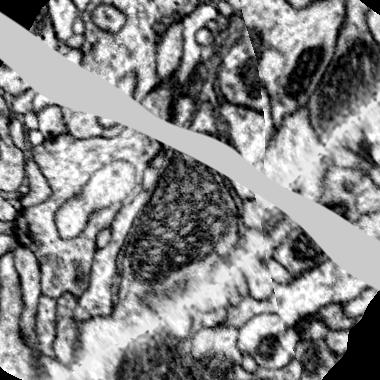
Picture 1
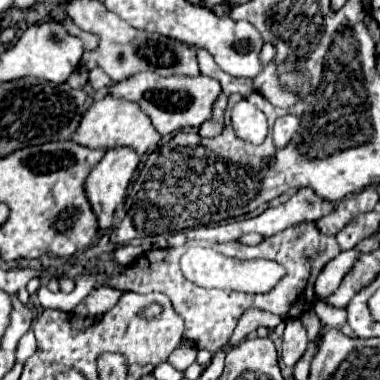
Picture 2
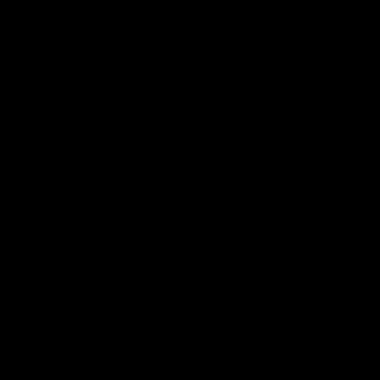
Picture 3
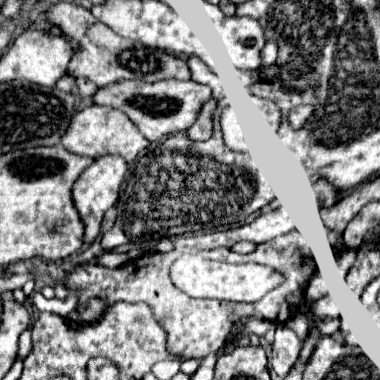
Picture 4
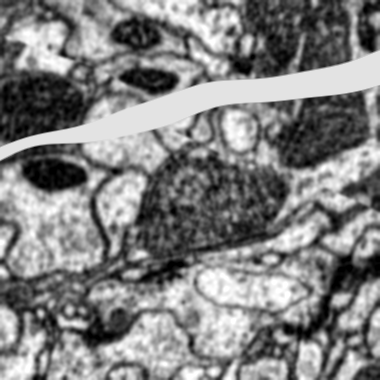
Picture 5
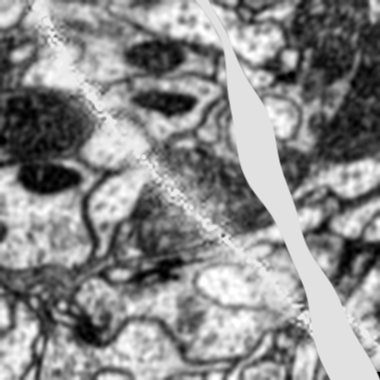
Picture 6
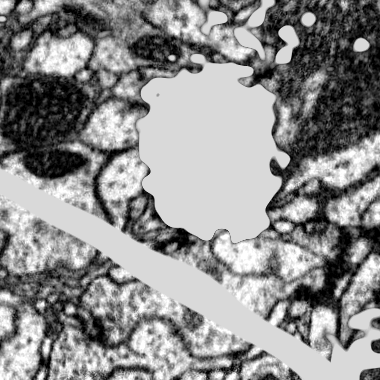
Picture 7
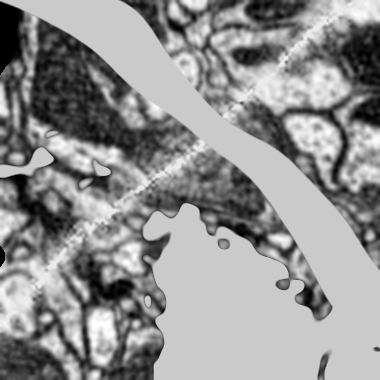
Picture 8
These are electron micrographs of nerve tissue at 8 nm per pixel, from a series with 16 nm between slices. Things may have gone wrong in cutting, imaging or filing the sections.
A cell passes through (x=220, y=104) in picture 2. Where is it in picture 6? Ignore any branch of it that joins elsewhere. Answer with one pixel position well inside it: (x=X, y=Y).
(x=209, y=134)

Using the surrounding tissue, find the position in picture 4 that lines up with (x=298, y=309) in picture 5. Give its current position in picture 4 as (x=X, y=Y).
(x=275, y=297)

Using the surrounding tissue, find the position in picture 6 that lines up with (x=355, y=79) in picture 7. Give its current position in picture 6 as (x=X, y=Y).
(x=375, y=93)

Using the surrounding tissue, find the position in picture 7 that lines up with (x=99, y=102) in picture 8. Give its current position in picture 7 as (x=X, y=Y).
(x=317, y=109)

